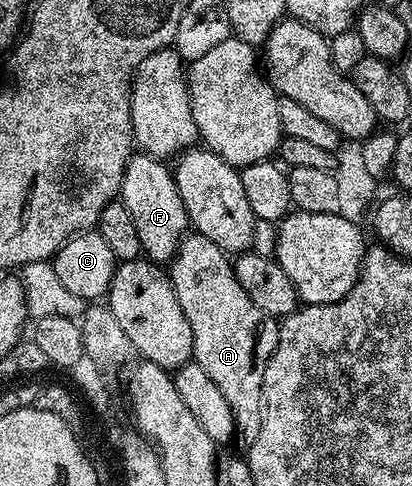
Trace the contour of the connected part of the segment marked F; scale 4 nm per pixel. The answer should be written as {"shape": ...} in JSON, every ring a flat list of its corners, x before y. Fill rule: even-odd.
{"shape":[[136,152,125,167,119,197,137,226,137,236,141,239,146,260,170,262,189,232,189,222,185,203,181,203,181,191,177,191,175,175,168,162,149,153]]}

